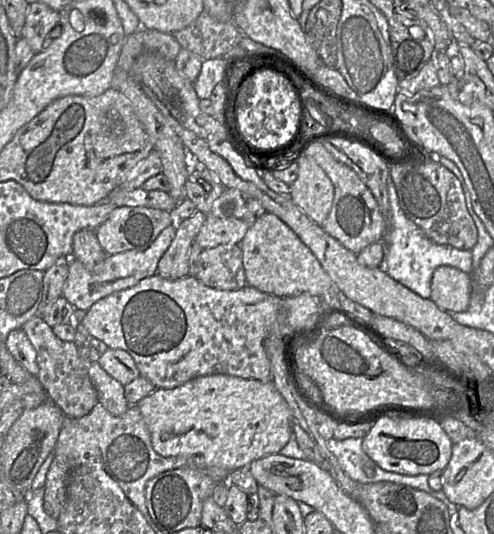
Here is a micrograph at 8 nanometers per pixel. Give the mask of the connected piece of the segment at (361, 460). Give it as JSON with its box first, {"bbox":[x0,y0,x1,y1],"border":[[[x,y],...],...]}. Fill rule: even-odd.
{"bbox":[326,438,460,515],"border":[[[362,438],[326,440],[327,449],[334,455],[340,468],[357,483],[393,482],[425,491],[441,500],[449,509],[450,515],[460,506],[450,502],[442,490],[434,491],[428,484],[429,475],[405,475],[383,470],[374,463],[362,449]]]}

